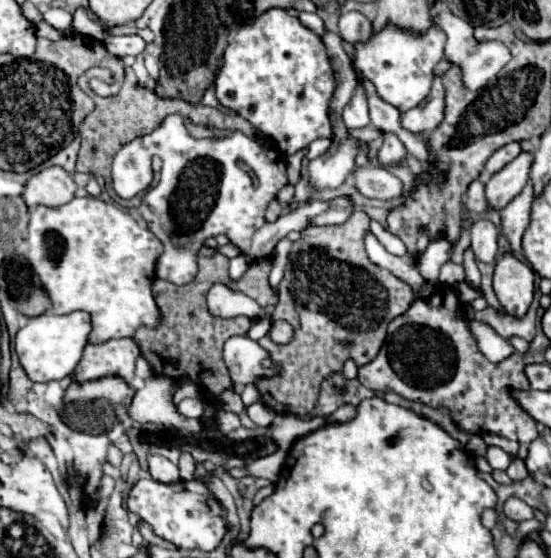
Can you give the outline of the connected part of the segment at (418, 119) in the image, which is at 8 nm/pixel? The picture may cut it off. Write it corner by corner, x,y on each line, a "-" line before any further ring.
434,78
432,92
424,104
402,114
402,126
412,134
432,132
444,118
444,88
442,78

